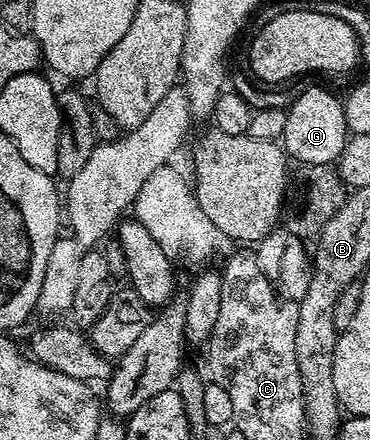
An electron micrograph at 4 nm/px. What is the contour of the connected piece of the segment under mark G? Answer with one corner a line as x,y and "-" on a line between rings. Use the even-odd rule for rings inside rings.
306,89
286,109
284,135
280,139
287,154
303,166
312,164
334,165
344,151
348,140
343,102
326,89

